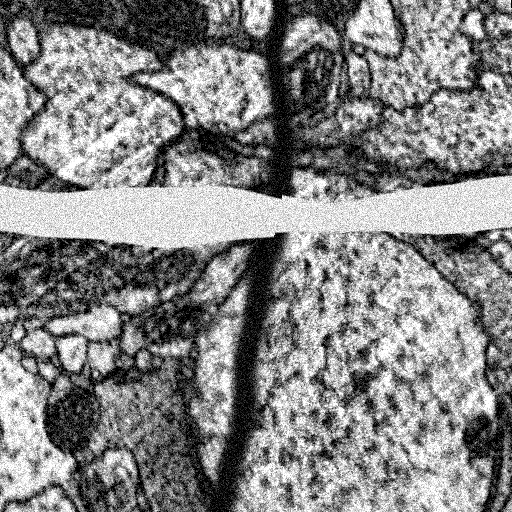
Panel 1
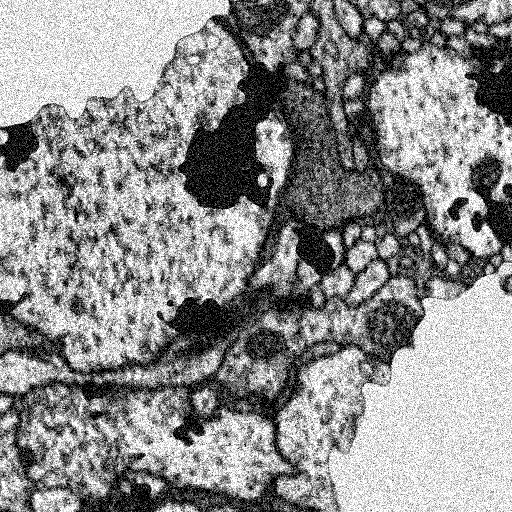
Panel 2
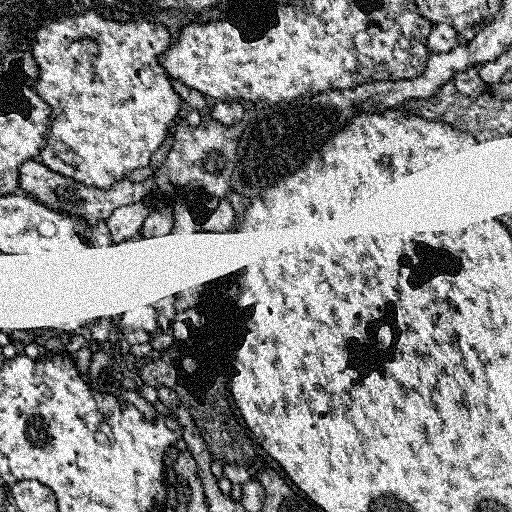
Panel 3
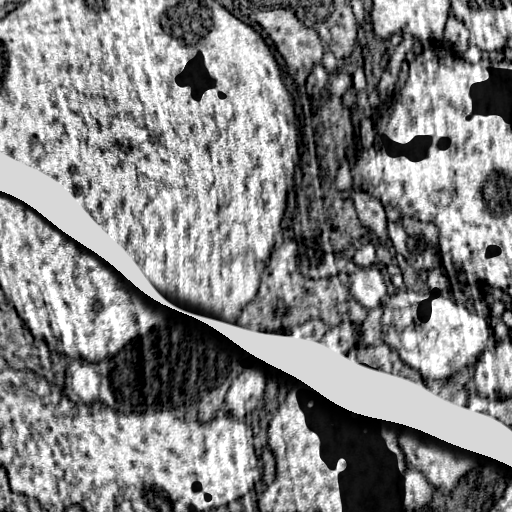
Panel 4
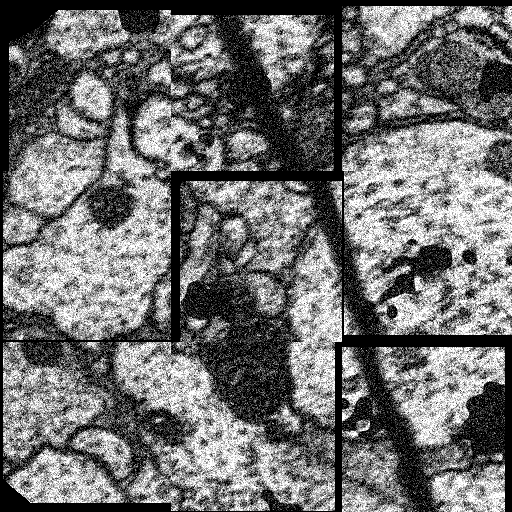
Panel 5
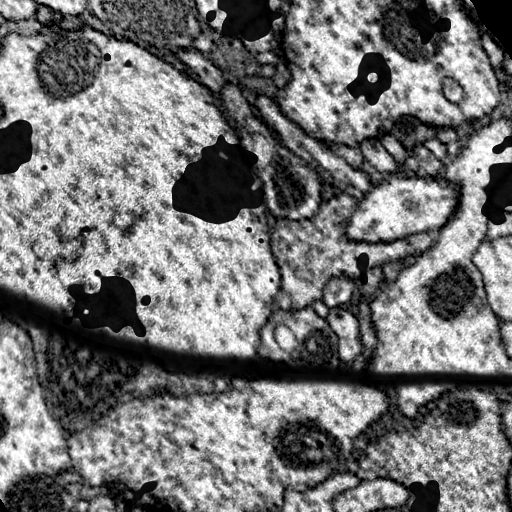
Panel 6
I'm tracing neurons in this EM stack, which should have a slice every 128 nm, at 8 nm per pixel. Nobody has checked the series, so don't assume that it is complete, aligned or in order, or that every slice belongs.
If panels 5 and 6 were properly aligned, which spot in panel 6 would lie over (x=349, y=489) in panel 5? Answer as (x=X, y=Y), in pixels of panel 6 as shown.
(x=136, y=419)

